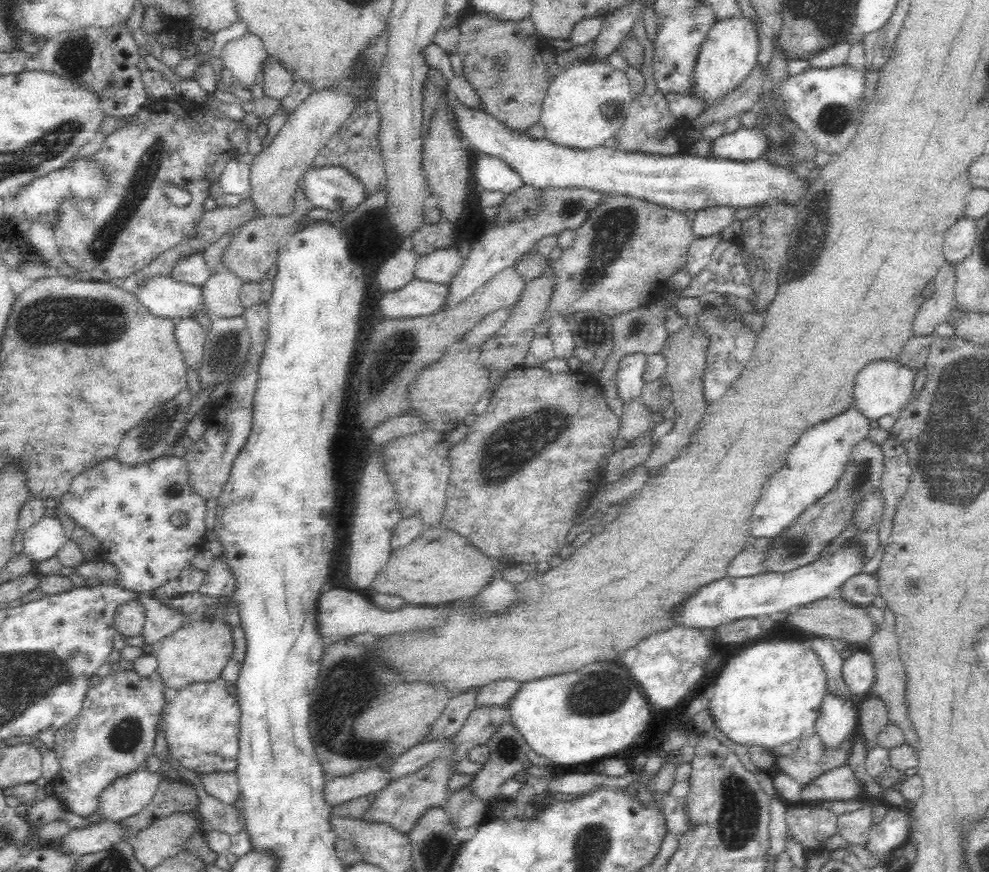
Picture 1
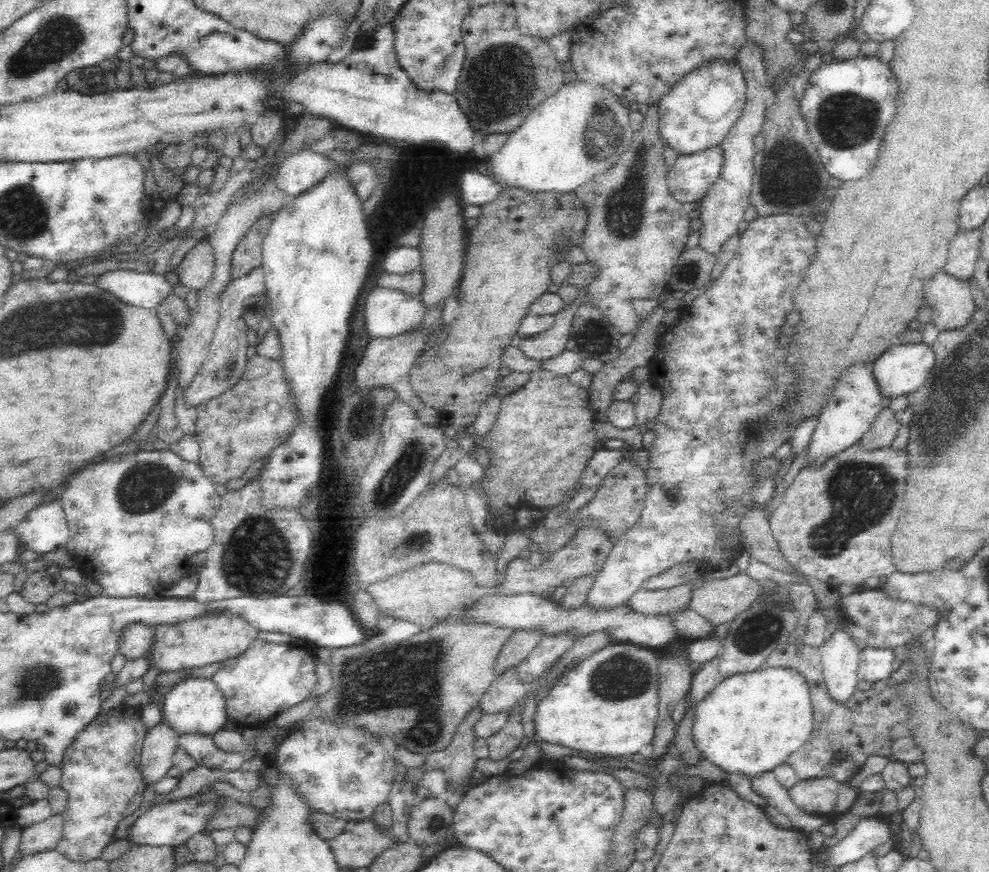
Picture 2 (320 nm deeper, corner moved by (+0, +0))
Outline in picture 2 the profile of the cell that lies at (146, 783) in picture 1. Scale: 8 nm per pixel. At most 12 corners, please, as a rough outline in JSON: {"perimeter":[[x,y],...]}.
{"perimeter":[[164,722],[146,735],[140,758],[144,790],[168,776],[179,735]]}

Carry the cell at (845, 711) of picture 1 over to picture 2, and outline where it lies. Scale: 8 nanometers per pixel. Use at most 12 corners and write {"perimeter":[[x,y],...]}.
{"perimeter":[[839,628],[819,649],[828,696],[857,690],[859,648]]}

